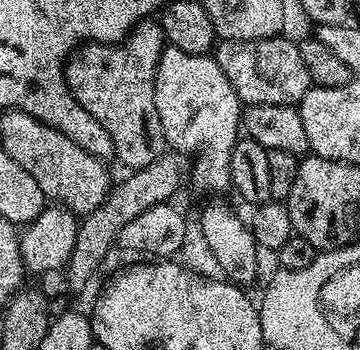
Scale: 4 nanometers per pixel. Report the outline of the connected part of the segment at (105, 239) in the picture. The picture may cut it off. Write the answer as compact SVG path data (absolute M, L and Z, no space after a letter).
M163 154L155 162L151 162L151 166L130 171L126 180L121 180L118 184L116 181L110 187L109 195L98 208L80 217L75 234L75 246L71 250L71 258L67 265L71 287L81 288L88 282L89 275L108 258L109 247L118 243L123 226L127 226L131 218L139 218L143 210L174 199L172 196L181 188L181 179L184 176L186 179L187 176L187 166L185 170L184 162L186 163L180 155Z

